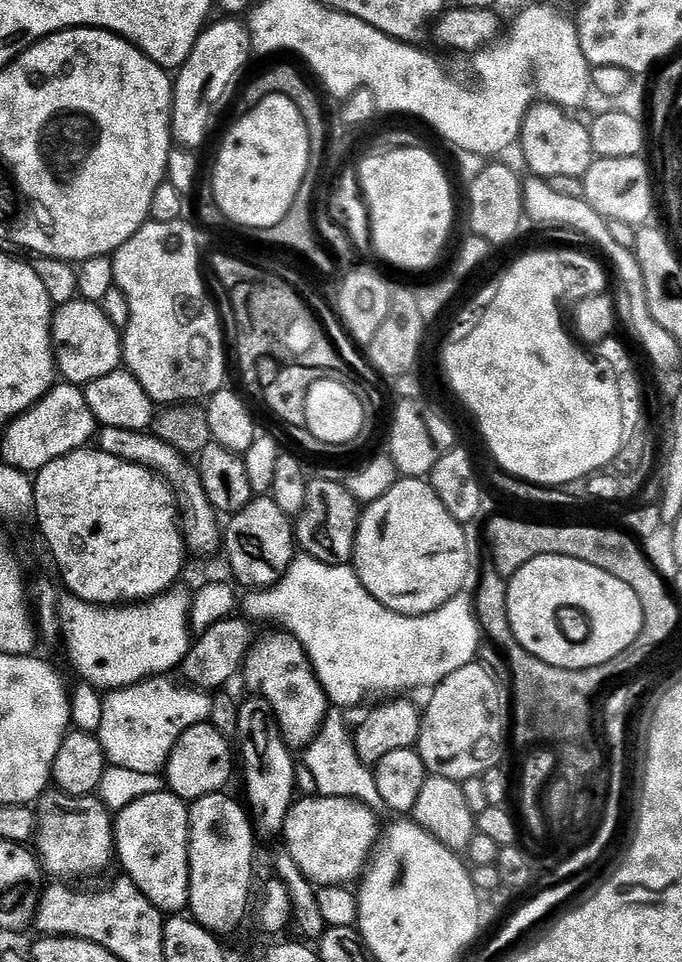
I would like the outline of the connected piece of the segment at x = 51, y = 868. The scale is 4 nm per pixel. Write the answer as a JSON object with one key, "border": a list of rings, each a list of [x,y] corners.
{"border":[[[48,790],[40,797],[38,807],[34,812],[34,852],[47,875],[49,872],[60,882],[76,882],[72,880],[96,876],[114,864],[114,816],[99,795],[71,796],[59,790]]]}

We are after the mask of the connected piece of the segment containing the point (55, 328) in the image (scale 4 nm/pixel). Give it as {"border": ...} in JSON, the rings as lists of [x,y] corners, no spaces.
{"border":[[[77,298],[55,309],[52,318],[52,355],[56,357],[59,375],[67,383],[87,386],[122,364],[122,332],[99,303]]]}

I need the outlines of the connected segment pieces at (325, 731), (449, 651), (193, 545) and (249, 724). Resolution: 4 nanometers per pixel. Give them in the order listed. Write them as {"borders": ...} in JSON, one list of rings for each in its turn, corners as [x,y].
{"borders":[[[[329,711],[326,719],[311,743],[303,751],[304,764],[321,796],[350,797],[360,800],[368,808],[378,812],[384,808],[382,796],[378,793],[376,775],[371,767],[357,756],[355,741],[350,728],[347,728],[341,711]]],[[[307,554],[297,555],[292,563],[284,569],[284,574],[280,577],[280,580],[271,587],[263,589],[259,596],[261,618],[264,620],[277,620],[280,623],[277,625],[280,625],[284,632],[291,633],[301,643],[313,669],[316,671],[316,676],[320,680],[321,686],[325,690],[325,694],[328,696],[329,705],[340,710],[354,707],[363,698],[364,692],[372,692],[375,688],[416,688],[421,684],[425,690],[431,689],[433,686],[441,684],[450,674],[454,674],[454,670],[462,670],[462,666],[473,663],[477,659],[476,651],[480,648],[480,640],[482,641],[480,624],[476,621],[474,600],[469,593],[467,596],[467,591],[461,590],[457,596],[450,598],[450,602],[446,602],[438,610],[427,612],[425,616],[403,616],[397,612],[392,612],[382,602],[374,599],[362,586],[355,568],[348,564],[324,564]]],[[[118,426],[99,429],[98,447],[106,454],[114,454],[114,458],[134,462],[162,477],[165,484],[172,489],[173,496],[176,497],[179,512],[178,523],[189,553],[197,552],[200,556],[208,556],[211,552],[219,553],[221,551],[222,524],[216,521],[218,513],[206,498],[197,465],[193,461],[191,464],[188,461],[191,459],[185,453],[171,445],[170,442],[163,441],[162,438],[153,435],[151,431],[122,430]]],[[[253,695],[248,699],[252,700],[239,705],[238,733],[238,756],[244,759],[244,792],[248,795],[246,808],[259,835],[261,832],[264,836],[279,837],[297,795],[296,768],[292,765],[294,756],[284,744],[270,702],[261,695]]]]}

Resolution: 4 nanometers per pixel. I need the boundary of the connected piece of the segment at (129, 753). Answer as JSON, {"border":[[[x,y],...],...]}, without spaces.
{"border":[[[149,678],[129,688],[118,688],[104,696],[102,726],[98,739],[105,761],[137,773],[161,775],[182,734],[205,723],[211,714],[212,696],[191,686],[179,688],[168,678]]]}

